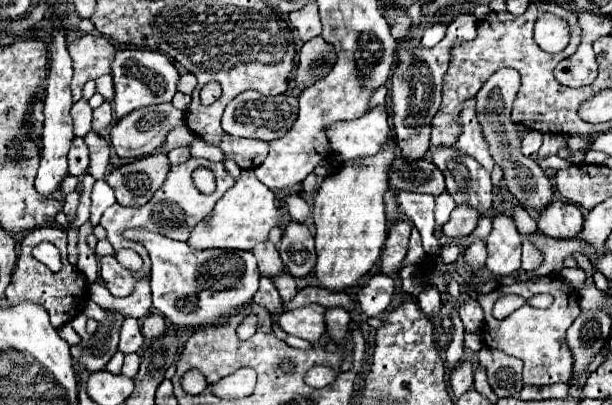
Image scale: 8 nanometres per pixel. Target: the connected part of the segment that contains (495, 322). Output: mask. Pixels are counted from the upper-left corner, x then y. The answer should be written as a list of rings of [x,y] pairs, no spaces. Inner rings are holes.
[[[548,275],[548,277],[538,277],[534,281],[528,281],[528,283],[498,287],[488,295],[478,295],[476,301],[484,309],[484,329],[482,329],[484,343],[492,349],[504,351],[506,355],[522,359],[522,381],[524,384],[550,385],[550,383],[566,383],[570,379],[572,355],[568,351],[564,337],[566,337],[566,329],[580,315],[579,297],[574,288],[566,287],[558,277]],[[506,293],[518,293],[526,301],[530,297],[534,297],[536,293],[550,293],[554,297],[554,303],[548,309],[536,309],[536,307],[524,303],[520,309],[510,313],[506,319],[496,319],[492,315],[492,307],[496,303],[496,299]]]

